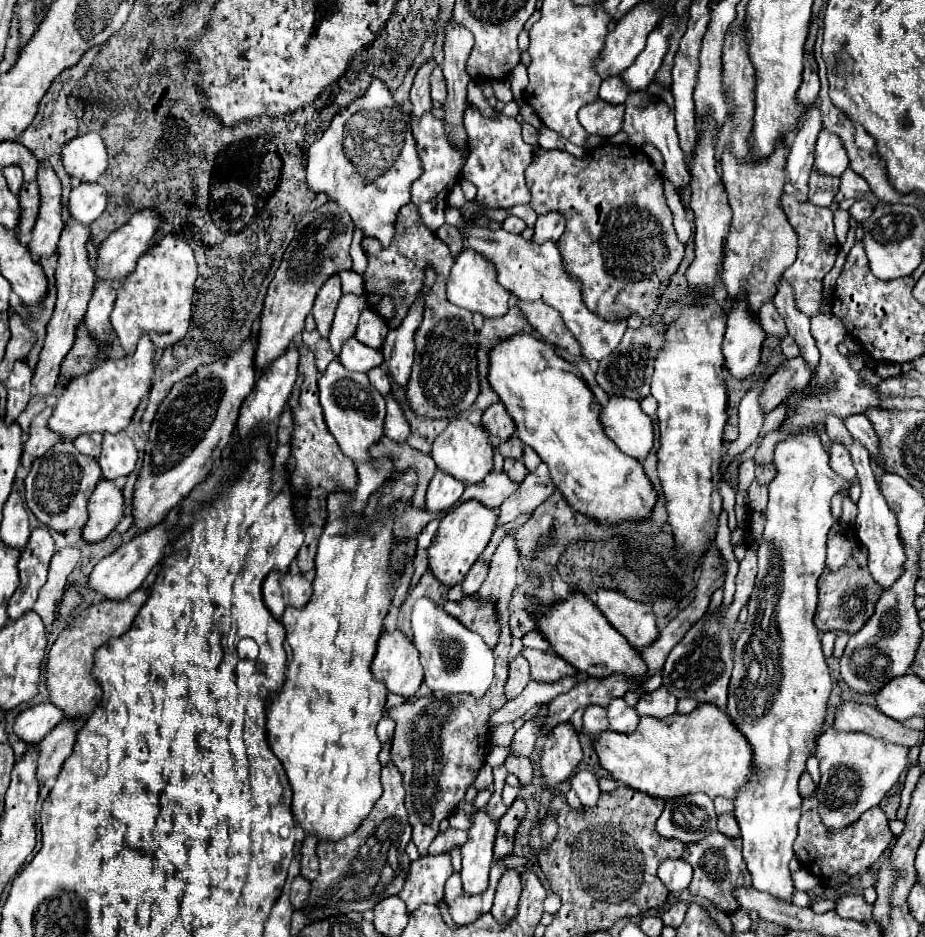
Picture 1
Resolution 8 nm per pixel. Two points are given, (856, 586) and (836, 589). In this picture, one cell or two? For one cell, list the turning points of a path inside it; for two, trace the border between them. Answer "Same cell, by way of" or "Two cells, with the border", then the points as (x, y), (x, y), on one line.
Same cell, by way of (846, 588)

